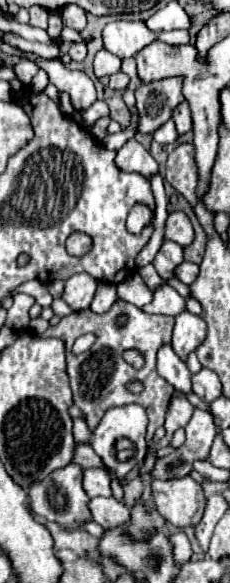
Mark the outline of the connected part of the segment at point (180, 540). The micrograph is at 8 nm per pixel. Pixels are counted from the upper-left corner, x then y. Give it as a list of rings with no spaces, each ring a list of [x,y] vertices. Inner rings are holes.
[[[177,531],[177,533],[173,533],[169,539],[171,539],[173,545],[175,545],[175,561],[187,563],[187,561],[191,559],[191,555],[193,555],[189,537],[187,537],[183,531]]]

